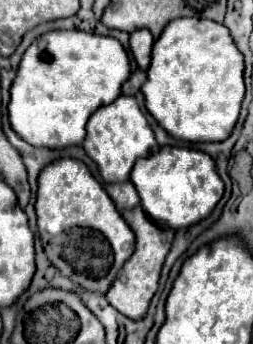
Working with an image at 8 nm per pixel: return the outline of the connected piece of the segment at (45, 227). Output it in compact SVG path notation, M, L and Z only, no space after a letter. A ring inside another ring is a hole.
M77 158L53 160L39 172L35 208L39 234L51 264L75 284L105 294L125 260L133 254L135 234L127 222L123 222L101 182L97 182L89 168Z

